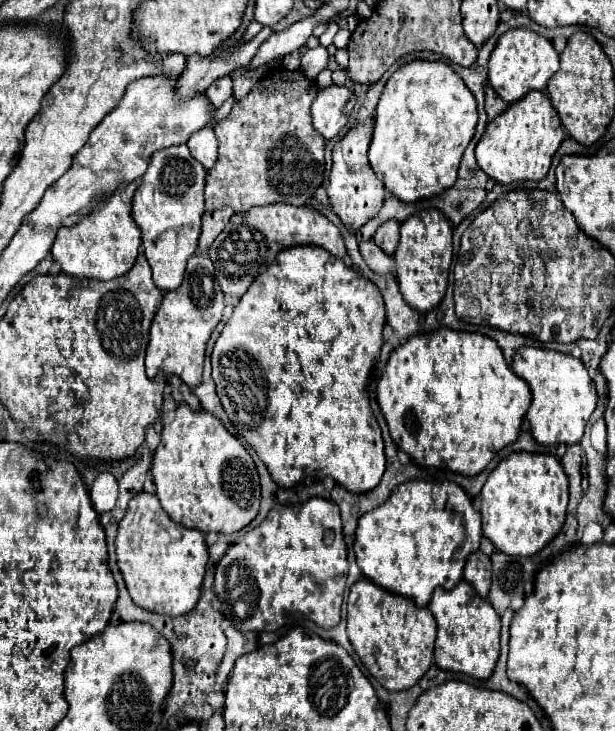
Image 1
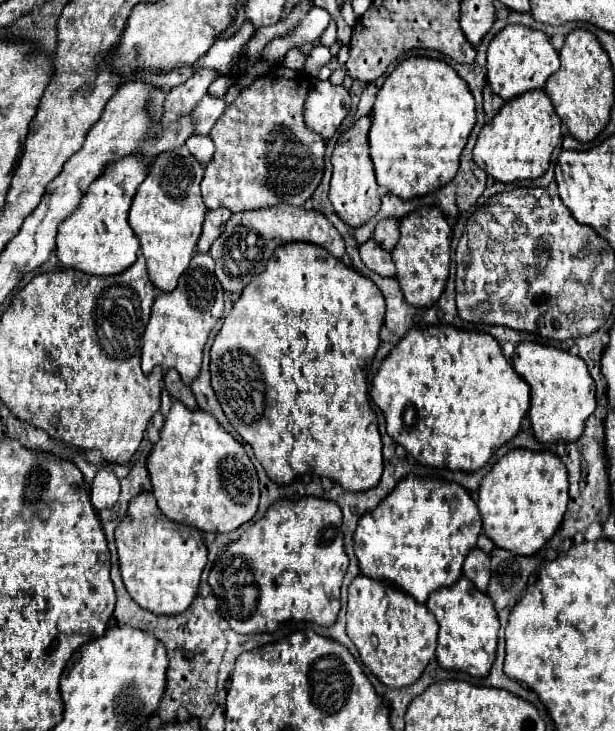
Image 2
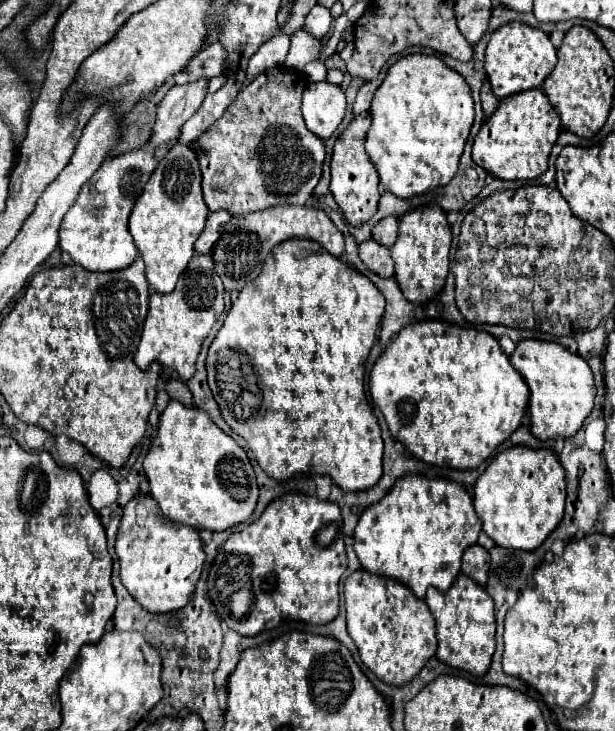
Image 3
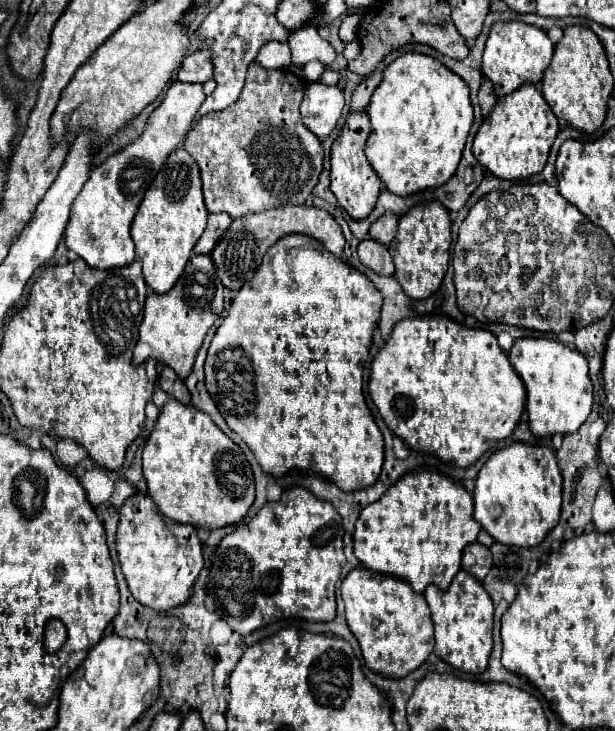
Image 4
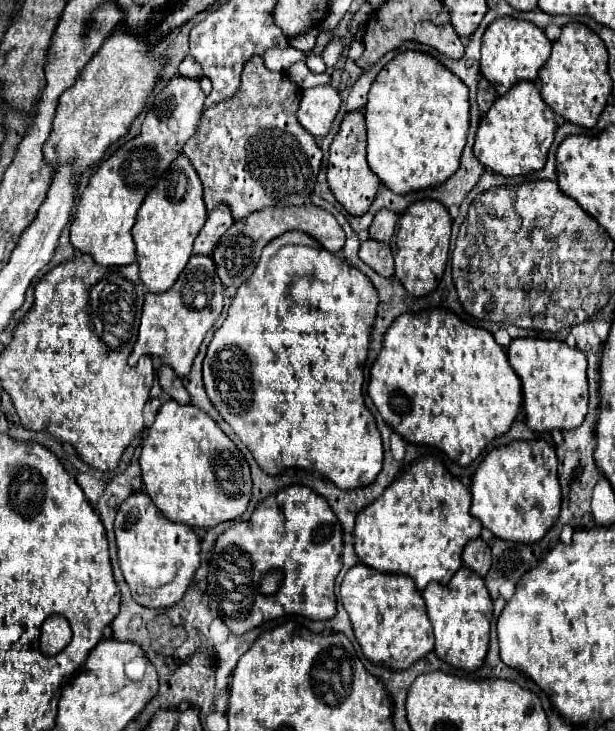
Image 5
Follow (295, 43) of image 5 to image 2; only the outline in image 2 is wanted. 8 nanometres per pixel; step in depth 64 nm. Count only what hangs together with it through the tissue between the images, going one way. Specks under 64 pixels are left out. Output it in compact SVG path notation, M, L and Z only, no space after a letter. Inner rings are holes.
M294 46L294 48L290 48L290 50L288 50L288 54L284 56L282 64L284 64L286 68L300 70L300 64L304 64L304 60L306 60L306 54L304 54L302 46Z

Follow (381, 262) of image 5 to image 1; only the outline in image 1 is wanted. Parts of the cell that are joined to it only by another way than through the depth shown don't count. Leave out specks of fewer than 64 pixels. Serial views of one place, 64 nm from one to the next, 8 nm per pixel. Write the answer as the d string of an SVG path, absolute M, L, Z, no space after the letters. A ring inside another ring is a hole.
M374 240L362 242L362 244L360 244L360 254L362 254L364 262L366 262L376 274L392 274L392 266L394 266L392 256L386 254L384 250L380 250Z

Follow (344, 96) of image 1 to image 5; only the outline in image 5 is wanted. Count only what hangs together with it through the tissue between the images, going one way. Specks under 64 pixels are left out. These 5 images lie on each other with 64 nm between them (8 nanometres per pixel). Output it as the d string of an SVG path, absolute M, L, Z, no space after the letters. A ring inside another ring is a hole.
M316 86L302 92L300 108L298 108L298 122L314 136L322 138L328 134L334 116L340 110L340 96L338 90L332 86Z

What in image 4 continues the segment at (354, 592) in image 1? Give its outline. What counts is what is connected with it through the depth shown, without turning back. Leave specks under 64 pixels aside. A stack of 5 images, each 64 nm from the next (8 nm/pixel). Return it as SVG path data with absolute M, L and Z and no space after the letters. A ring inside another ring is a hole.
M358 566L342 580L340 594L346 604L348 626L360 642L366 666L374 672L390 678L408 676L434 650L434 630L428 604L406 580Z

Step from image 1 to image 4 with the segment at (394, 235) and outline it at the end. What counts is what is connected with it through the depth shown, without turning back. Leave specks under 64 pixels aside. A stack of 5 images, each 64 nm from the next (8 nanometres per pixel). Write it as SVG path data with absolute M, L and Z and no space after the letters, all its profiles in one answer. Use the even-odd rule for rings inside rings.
M386 212L370 226L370 238L380 244L390 244L394 240L396 228L398 228L398 216Z

